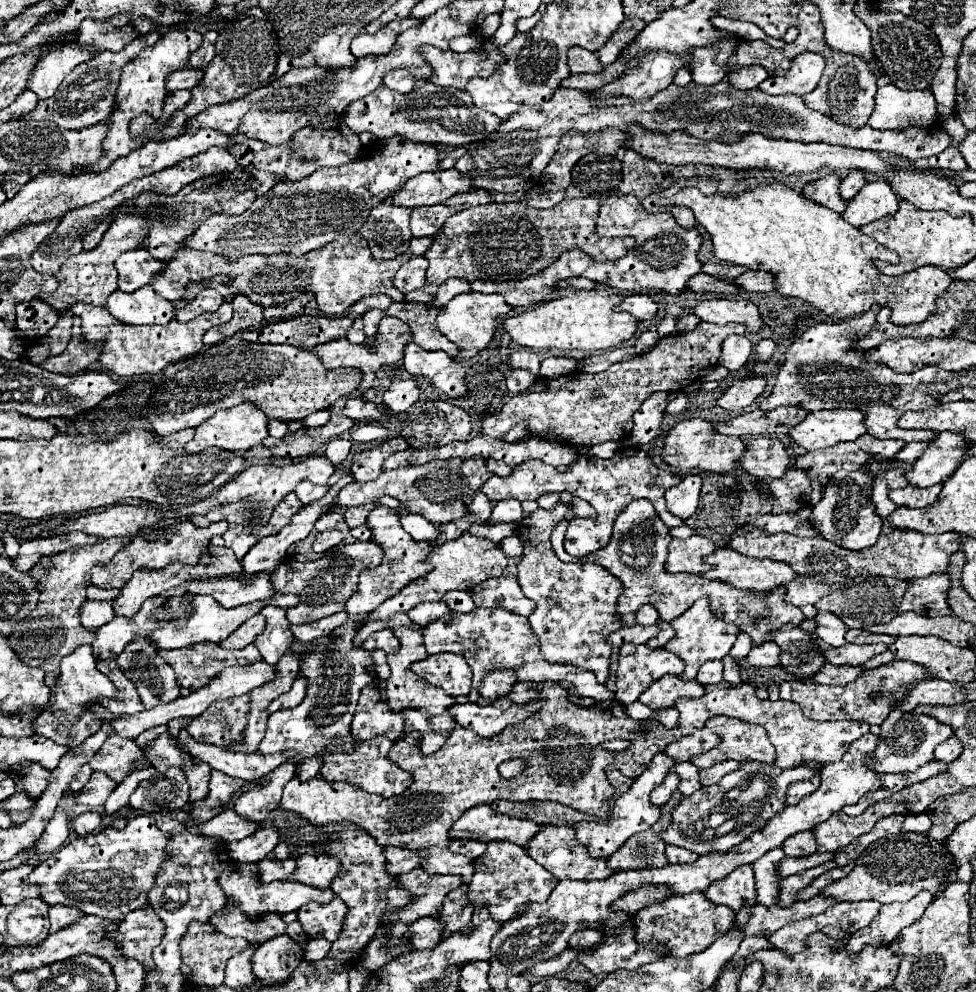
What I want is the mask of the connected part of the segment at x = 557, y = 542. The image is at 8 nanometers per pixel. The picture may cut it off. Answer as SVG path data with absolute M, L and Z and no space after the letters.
M567 520L560 521L560 523L558 523L558 525L555 527L551 535L551 543L557 557L561 561L566 563L576 562L579 561L580 559L570 556L569 554L566 553L564 549L564 537L565 537L565 532L568 528L568 523L569 522Z

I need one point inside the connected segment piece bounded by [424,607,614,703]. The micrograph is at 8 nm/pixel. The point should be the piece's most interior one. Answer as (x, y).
(492, 637)

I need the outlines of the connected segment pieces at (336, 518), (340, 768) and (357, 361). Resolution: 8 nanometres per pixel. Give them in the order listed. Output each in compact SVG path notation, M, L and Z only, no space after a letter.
M336 511L334 513L326 513L326 517L322 517L322 521L316 521L314 535L320 533L320 531L324 531L324 529L338 529L338 531L342 531L344 533L344 543L352 543L354 541L350 537L350 527L346 525L342 513L336 513Z
M376 737L370 741L358 741L352 753L326 753L324 755L324 765L320 769L320 775L326 781L350 781L358 787L362 787L368 793L376 793L382 797L392 797L400 795L408 789L412 777L410 773L398 769L388 757L378 757L378 755L388 755L388 749L392 747L392 741L386 737Z
M387 316L380 321L378 335L375 335L372 347L368 347L368 345L352 345L342 337L342 339L334 339L334 341L318 345L312 353L322 361L322 365L326 369L358 367L362 371L362 383L360 383L358 391L354 391L350 397L360 397L360 393L364 393L364 391L368 391L372 387L372 381L374 381L374 375L376 375L378 367L386 365L386 363L396 363L398 359L402 359L404 357L404 347L410 341L412 341L412 334L408 325L401 320L395 320Z

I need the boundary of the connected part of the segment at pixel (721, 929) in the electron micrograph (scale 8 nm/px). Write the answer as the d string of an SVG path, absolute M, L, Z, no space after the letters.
M702 892L674 895L662 903L640 909L640 913L634 917L636 943L638 945L662 943L668 949L668 955L688 957L688 955L700 953L702 949L708 949L720 935L724 935L726 929L732 927L734 915L736 913L732 909L706 901Z

